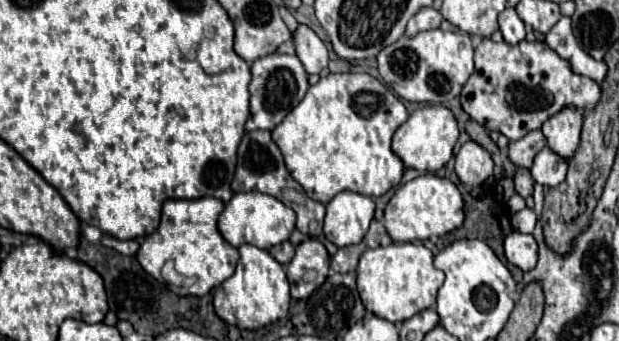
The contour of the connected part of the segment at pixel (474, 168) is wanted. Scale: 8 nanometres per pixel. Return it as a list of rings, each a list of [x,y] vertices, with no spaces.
[[[468,140],[466,144],[460,146],[456,154],[456,174],[460,182],[468,188],[482,186],[494,170],[492,156],[474,140]]]

